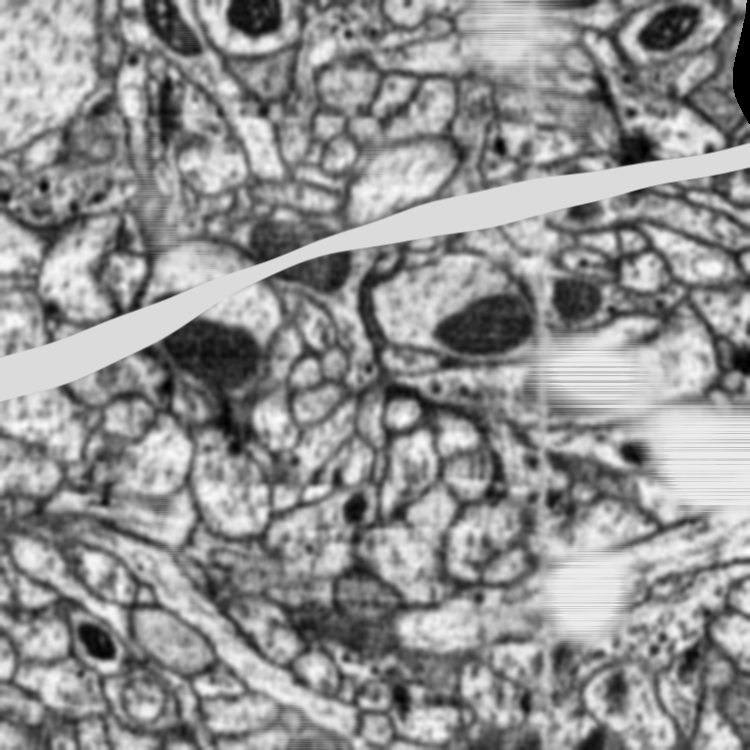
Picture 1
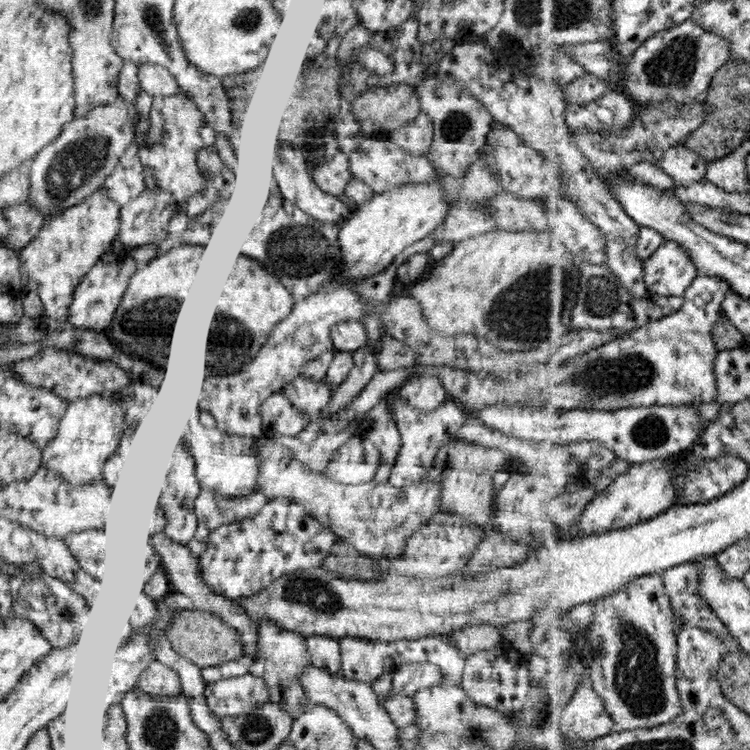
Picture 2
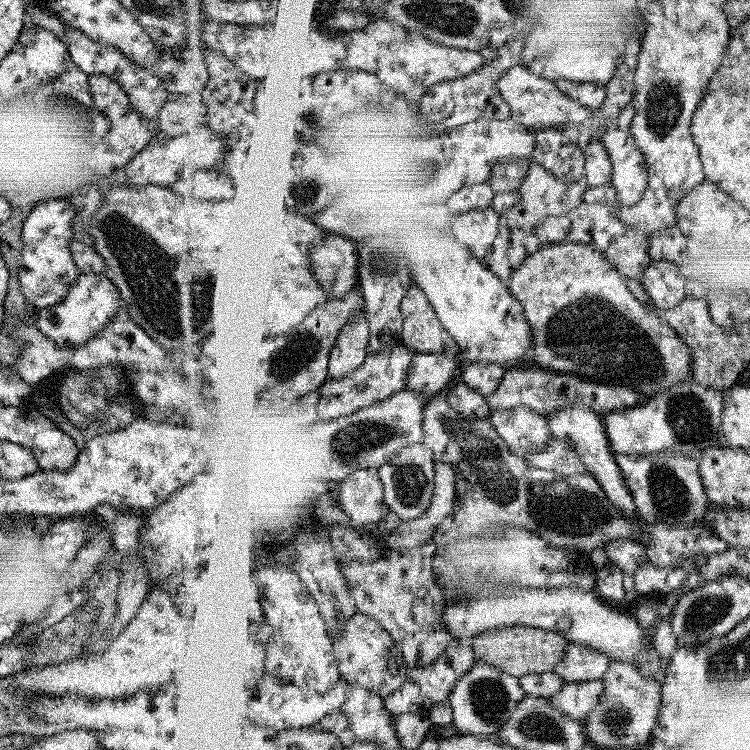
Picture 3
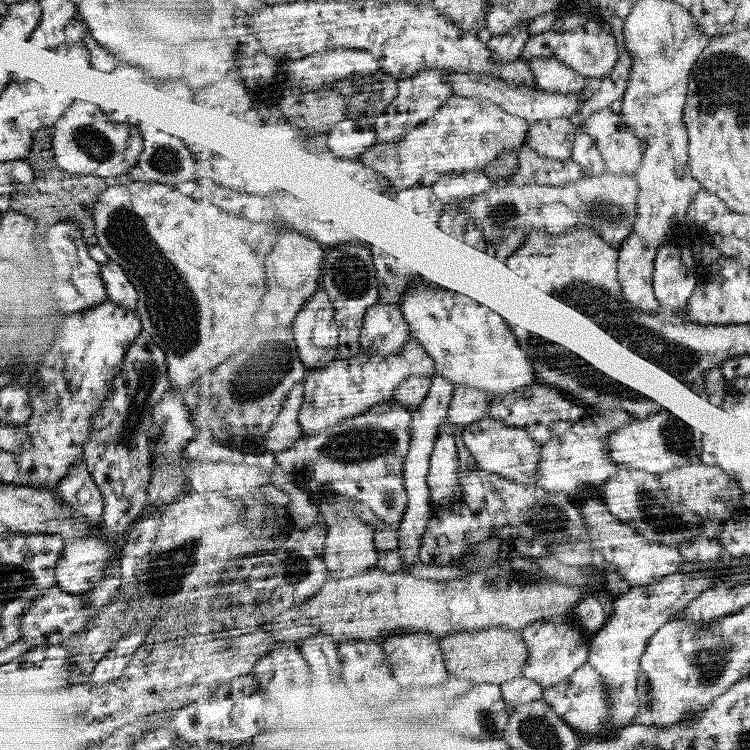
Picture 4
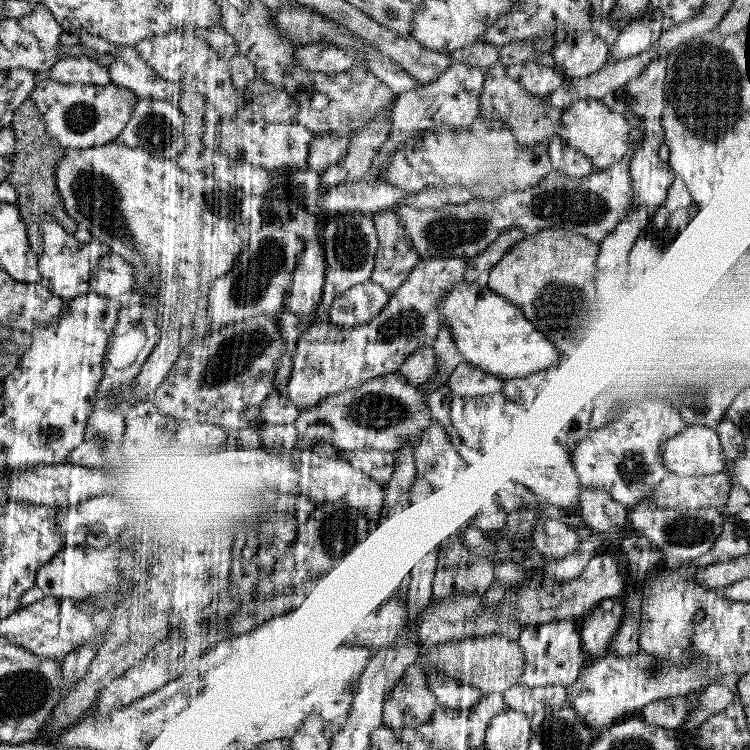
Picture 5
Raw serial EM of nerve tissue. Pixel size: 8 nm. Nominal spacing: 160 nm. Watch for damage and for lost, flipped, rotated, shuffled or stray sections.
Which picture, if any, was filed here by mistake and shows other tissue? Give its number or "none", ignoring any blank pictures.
none

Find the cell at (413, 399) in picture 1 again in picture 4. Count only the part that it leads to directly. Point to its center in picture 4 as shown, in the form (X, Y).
(316, 332)

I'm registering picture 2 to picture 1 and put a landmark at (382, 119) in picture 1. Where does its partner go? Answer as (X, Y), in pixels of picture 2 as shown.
(404, 144)

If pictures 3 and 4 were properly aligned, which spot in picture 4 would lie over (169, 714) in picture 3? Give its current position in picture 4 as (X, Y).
(188, 734)

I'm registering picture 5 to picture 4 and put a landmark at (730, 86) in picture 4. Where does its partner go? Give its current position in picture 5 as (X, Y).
(708, 74)

